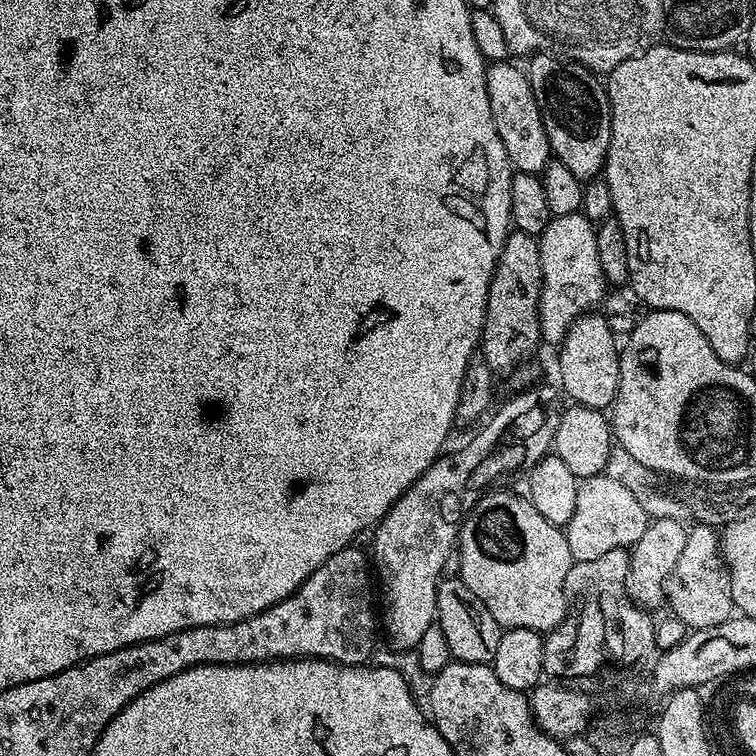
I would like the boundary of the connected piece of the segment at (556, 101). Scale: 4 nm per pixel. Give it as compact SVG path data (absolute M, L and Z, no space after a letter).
M551 51L540 52L527 61L528 81L534 90L534 98L540 103L542 122L546 126L546 136L552 147L552 155L562 162L575 176L585 182L599 177L604 171L604 159L610 146L610 98L605 81L592 69L576 60L563 59Z

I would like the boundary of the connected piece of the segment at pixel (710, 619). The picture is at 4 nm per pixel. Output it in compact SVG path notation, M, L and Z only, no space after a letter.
M697 524L697 528L688 528L686 546L666 585L666 604L672 607L669 608L671 615L678 617L690 630L718 626L734 615L732 585L720 551L721 537L713 525Z

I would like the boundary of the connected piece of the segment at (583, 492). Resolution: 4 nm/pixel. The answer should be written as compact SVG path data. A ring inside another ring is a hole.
M605 474L580 480L576 485L578 502L574 502L574 514L566 525L564 537L570 546L573 561L590 562L590 558L602 558L610 550L628 550L646 534L650 519L636 493Z

